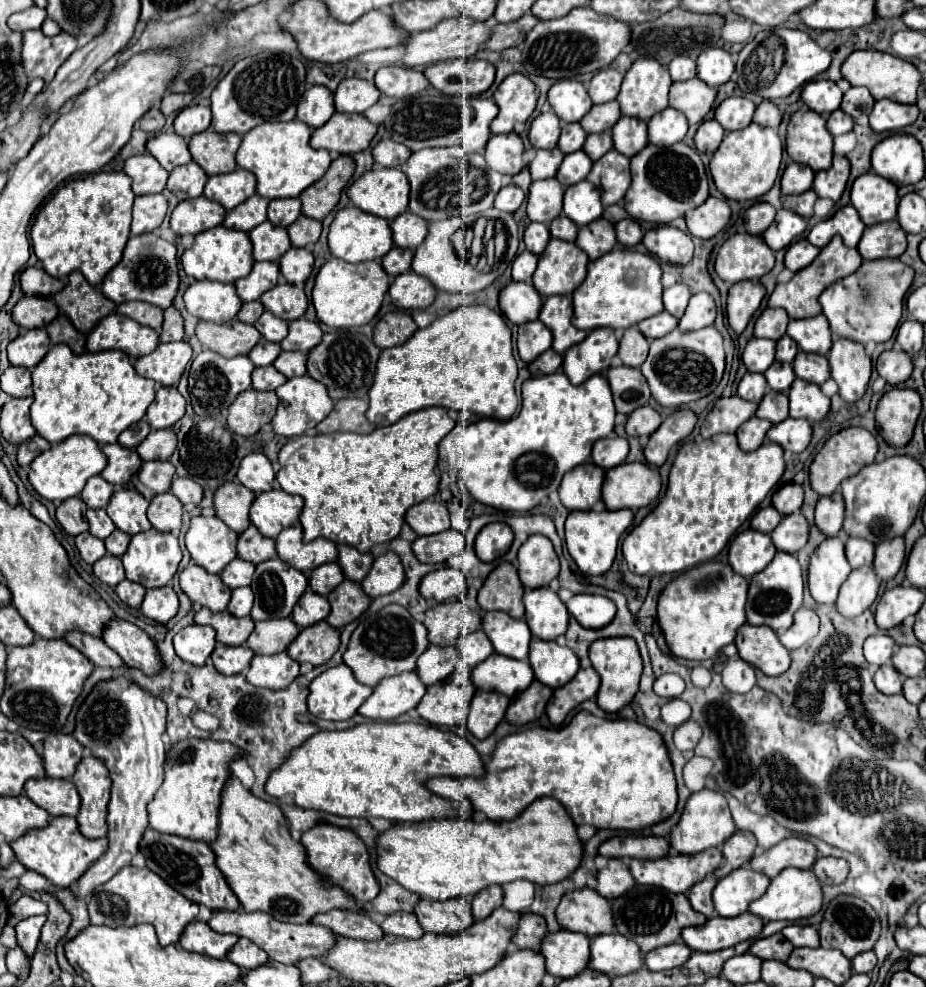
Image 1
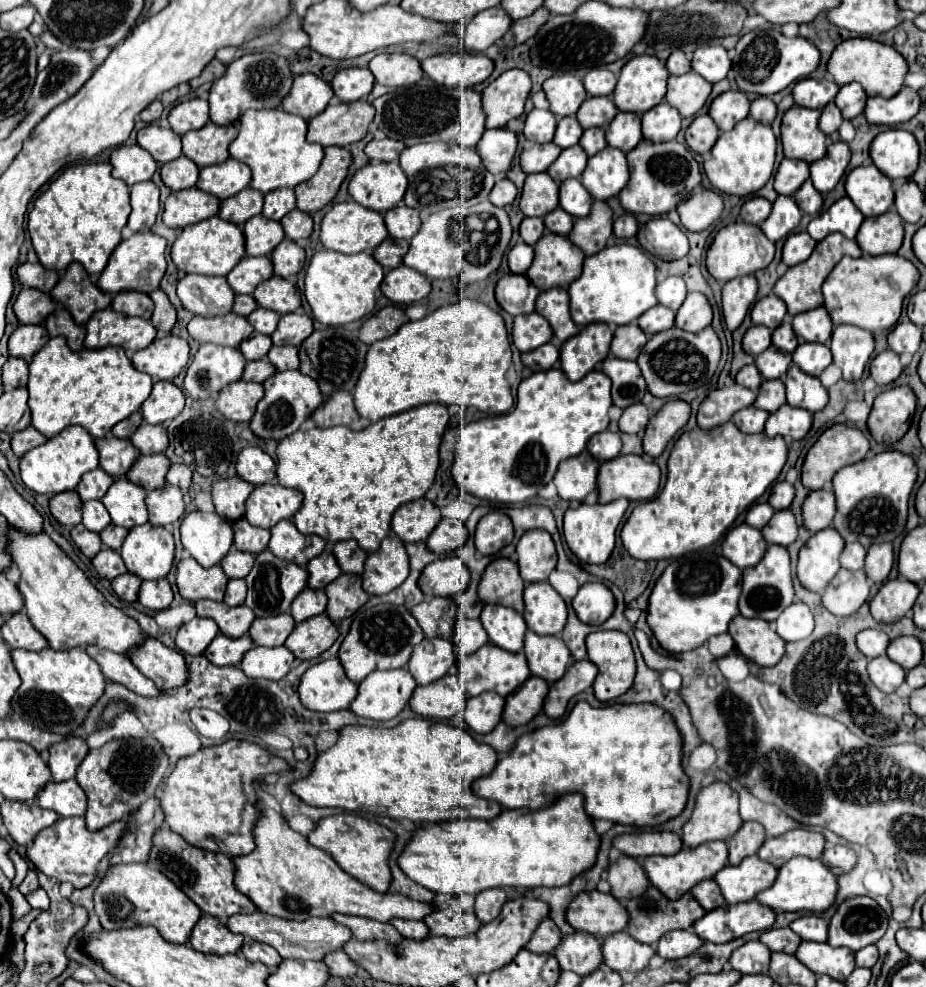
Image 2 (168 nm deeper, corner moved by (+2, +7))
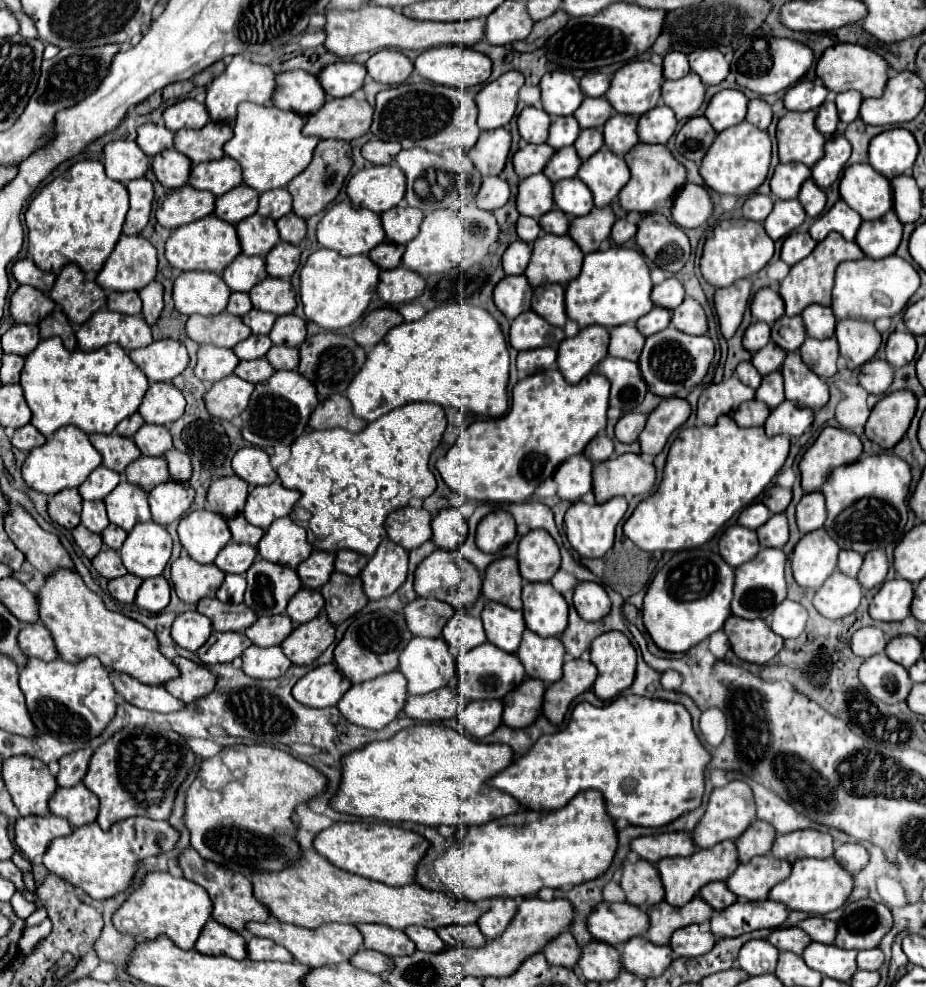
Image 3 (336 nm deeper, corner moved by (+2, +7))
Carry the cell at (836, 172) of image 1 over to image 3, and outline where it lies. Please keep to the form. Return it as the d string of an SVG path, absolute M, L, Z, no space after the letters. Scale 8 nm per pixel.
M842 135L830 137L824 147L824 157L812 167L812 179L816 181L816 185L822 189L830 187L844 171L848 157L850 157L850 143Z

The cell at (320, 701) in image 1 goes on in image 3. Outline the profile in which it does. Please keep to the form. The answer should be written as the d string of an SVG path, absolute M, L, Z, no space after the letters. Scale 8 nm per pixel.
M328 663L308 671L292 687L292 695L308 707L330 707L336 705L350 687L352 683L340 673L336 663Z

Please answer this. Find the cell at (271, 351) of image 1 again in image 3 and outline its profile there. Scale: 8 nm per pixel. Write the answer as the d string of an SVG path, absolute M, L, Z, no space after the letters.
M250 335L234 347L234 353L238 359L260 359L268 353L270 347L272 341L268 335Z

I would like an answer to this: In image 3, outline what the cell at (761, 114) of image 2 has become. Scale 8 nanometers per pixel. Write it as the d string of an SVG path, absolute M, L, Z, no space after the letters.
M752 99L752 101L748 103L748 115L746 115L746 119L748 119L752 125L760 127L760 129L768 129L768 125L770 125L770 121L772 121L772 109L770 109L770 105L768 105L766 101L762 101L762 99Z

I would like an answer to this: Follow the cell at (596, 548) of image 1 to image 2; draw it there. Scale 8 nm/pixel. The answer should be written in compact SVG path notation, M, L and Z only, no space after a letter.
M616 499L608 505L586 505L580 503L576 509L568 509L564 513L564 537L570 547L570 551L580 559L580 563L606 563L614 549L616 529L628 509L628 499Z

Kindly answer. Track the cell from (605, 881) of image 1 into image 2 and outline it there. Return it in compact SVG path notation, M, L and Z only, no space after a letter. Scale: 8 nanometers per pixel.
M620 855L616 861L610 863L606 881L612 887L610 893L620 901L638 897L648 887L648 877L644 875L642 865L626 855Z

